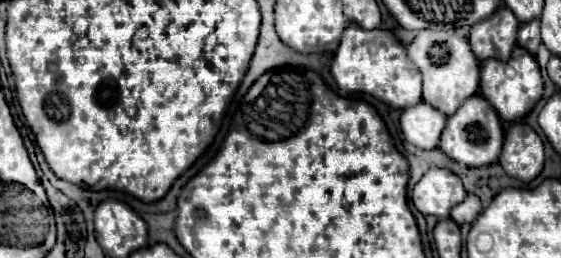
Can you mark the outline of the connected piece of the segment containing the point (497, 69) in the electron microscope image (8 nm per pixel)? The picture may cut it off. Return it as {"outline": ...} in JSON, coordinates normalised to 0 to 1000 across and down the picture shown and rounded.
{"outline":[[[916,182],[909,236],[895,244],[888,229],[866,229],[859,244],[859,306],[856,306],[856,360],[866,391],[873,391],[873,407],[888,430],[891,461],[898,469],[923,469],[934,446],[941,446],[948,430],[948,415],[963,391],[970,353],[966,329],[966,291],[963,291],[963,260],[952,229],[952,213],[945,213],[938,190],[930,182]]]}

